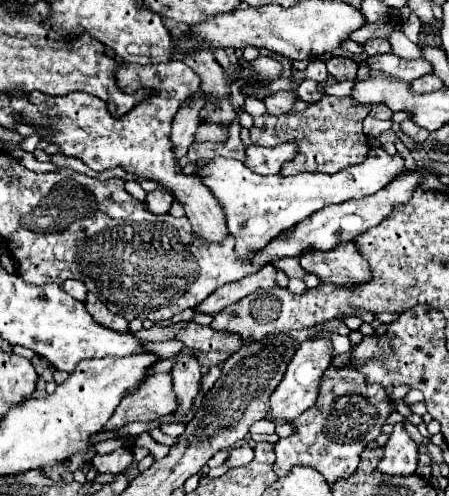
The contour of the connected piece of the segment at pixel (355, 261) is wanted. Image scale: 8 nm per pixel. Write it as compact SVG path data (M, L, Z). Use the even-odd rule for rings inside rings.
M348 242L328 254L304 254L298 258L302 268L310 274L316 274L324 284L332 286L360 286L372 280L368 262L354 248L354 242Z

